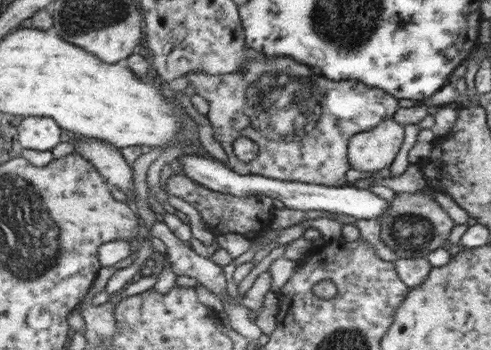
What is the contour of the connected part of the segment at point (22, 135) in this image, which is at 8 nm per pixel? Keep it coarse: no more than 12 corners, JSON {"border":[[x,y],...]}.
{"border":[[52,117],[22,118],[19,145],[52,151],[64,131]]}

